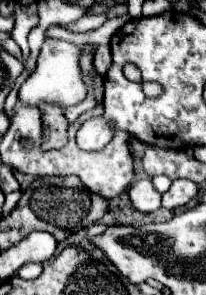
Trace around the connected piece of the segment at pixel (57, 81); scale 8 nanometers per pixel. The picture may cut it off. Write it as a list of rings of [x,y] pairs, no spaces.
[[[44,40],[42,52],[38,56],[38,66],[36,66],[34,74],[20,86],[18,98],[30,106],[38,106],[40,102],[54,102],[54,104],[66,108],[66,106],[82,102],[88,94],[88,84],[84,82],[80,58],[86,50],[94,56],[96,48],[98,48],[96,44],[78,46],[74,42],[64,42],[64,40]]]

